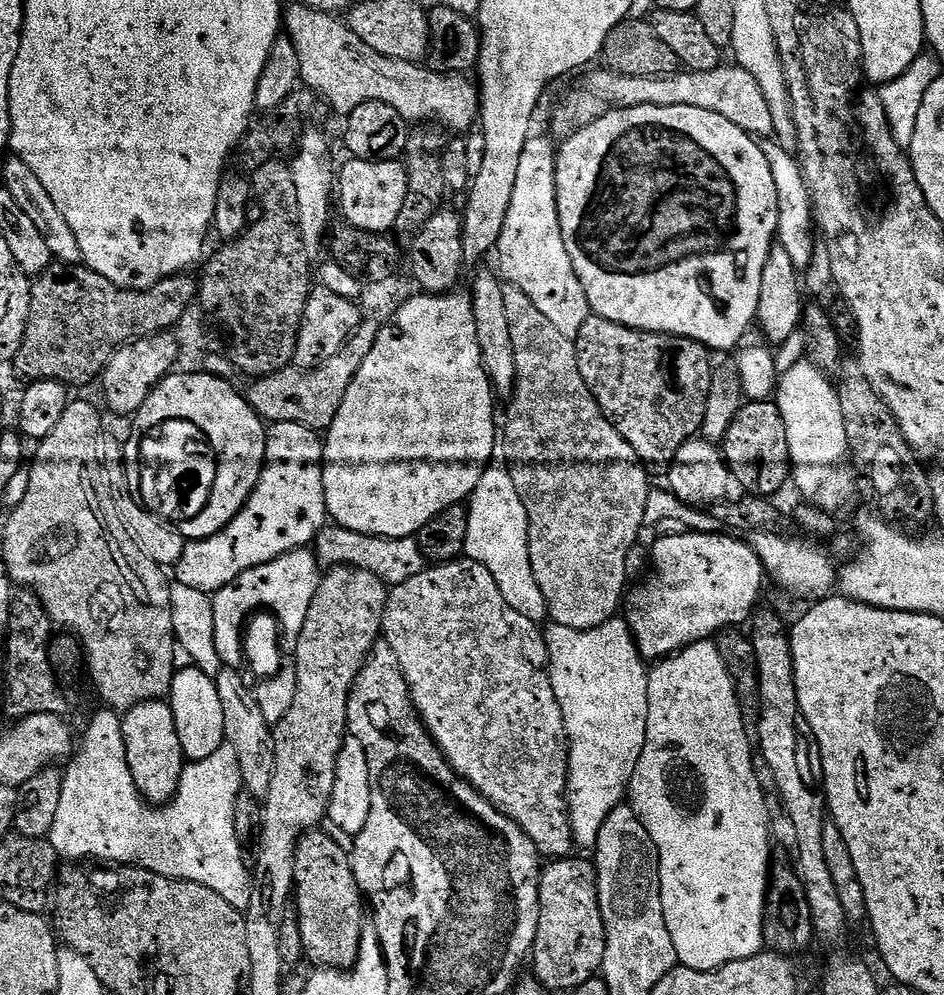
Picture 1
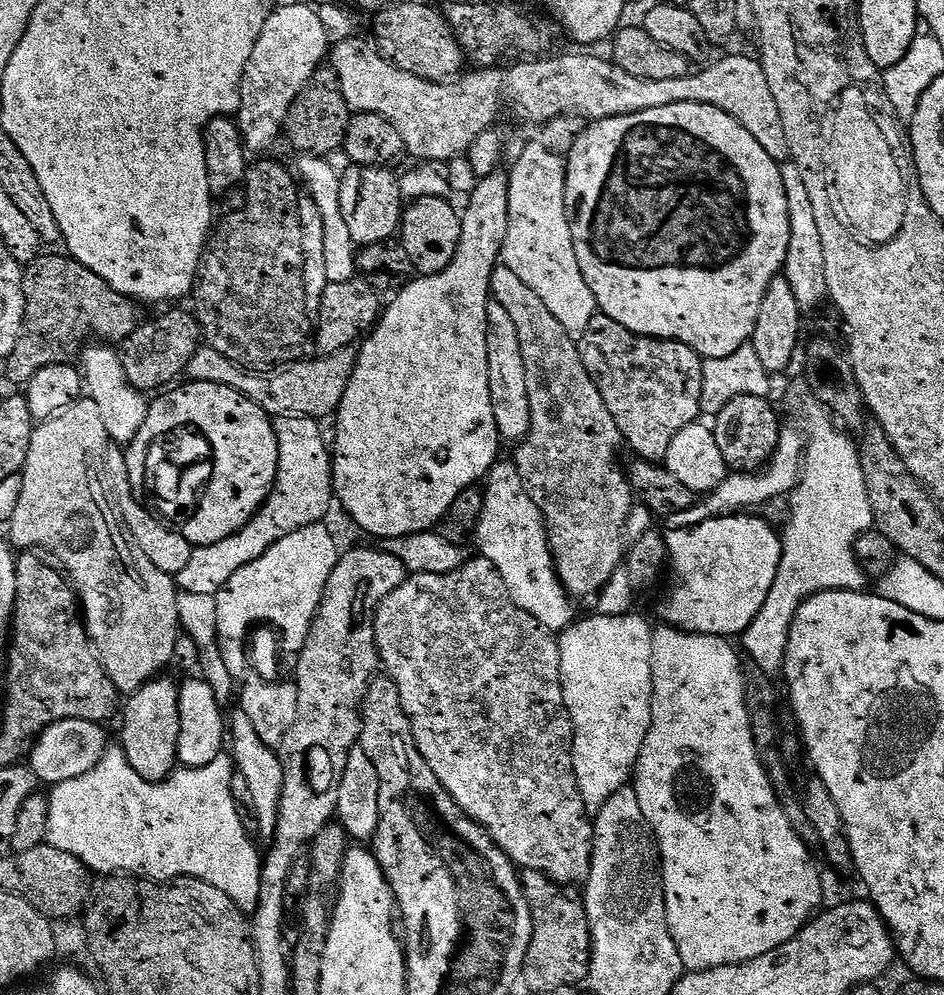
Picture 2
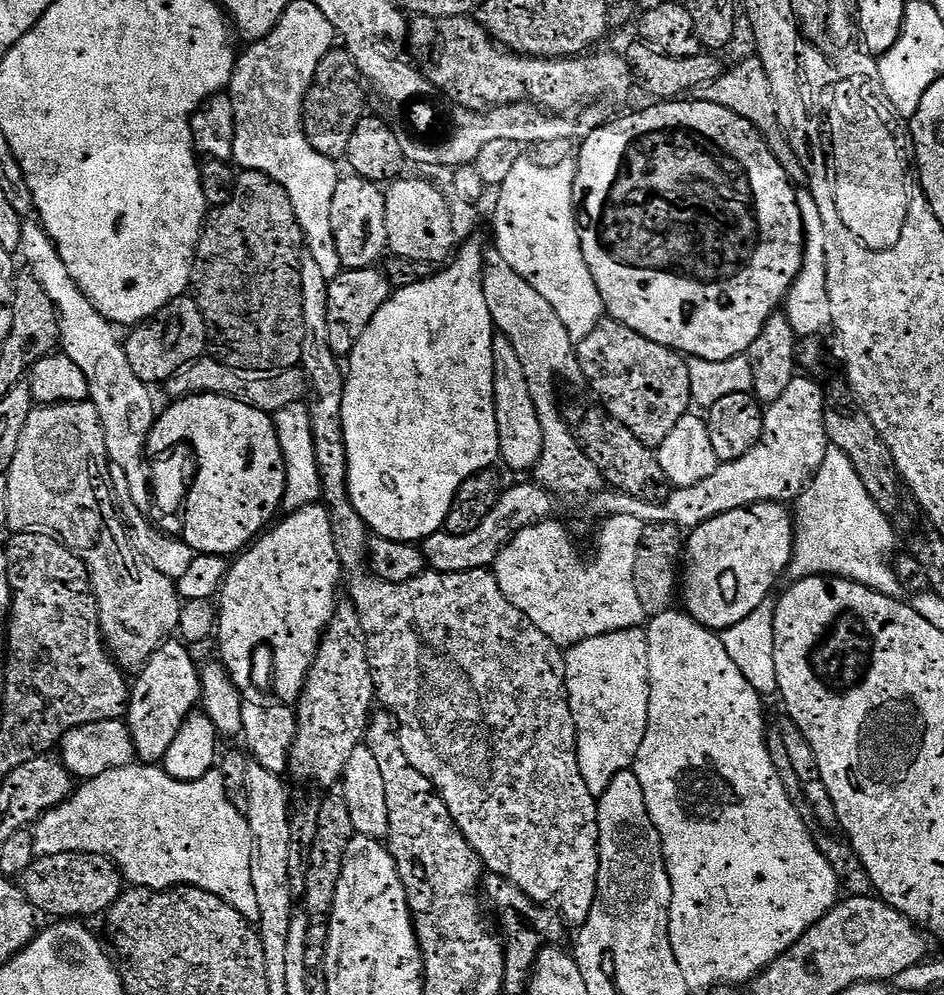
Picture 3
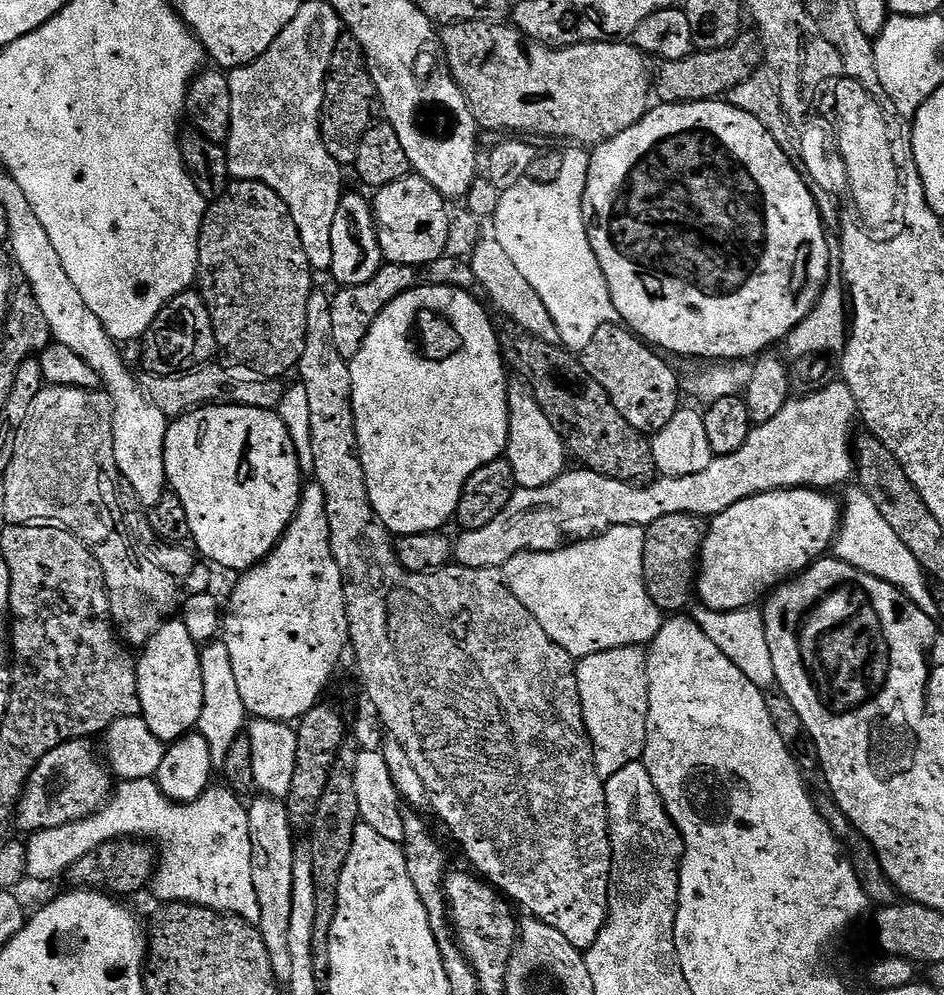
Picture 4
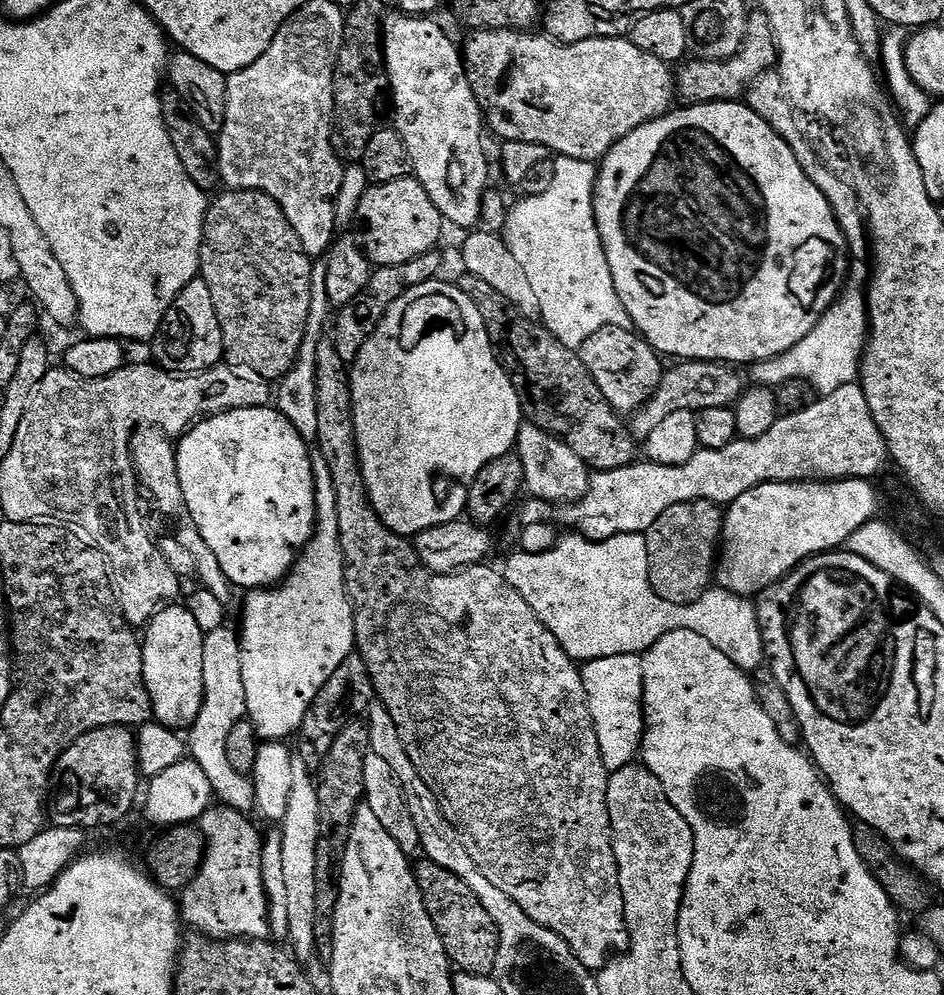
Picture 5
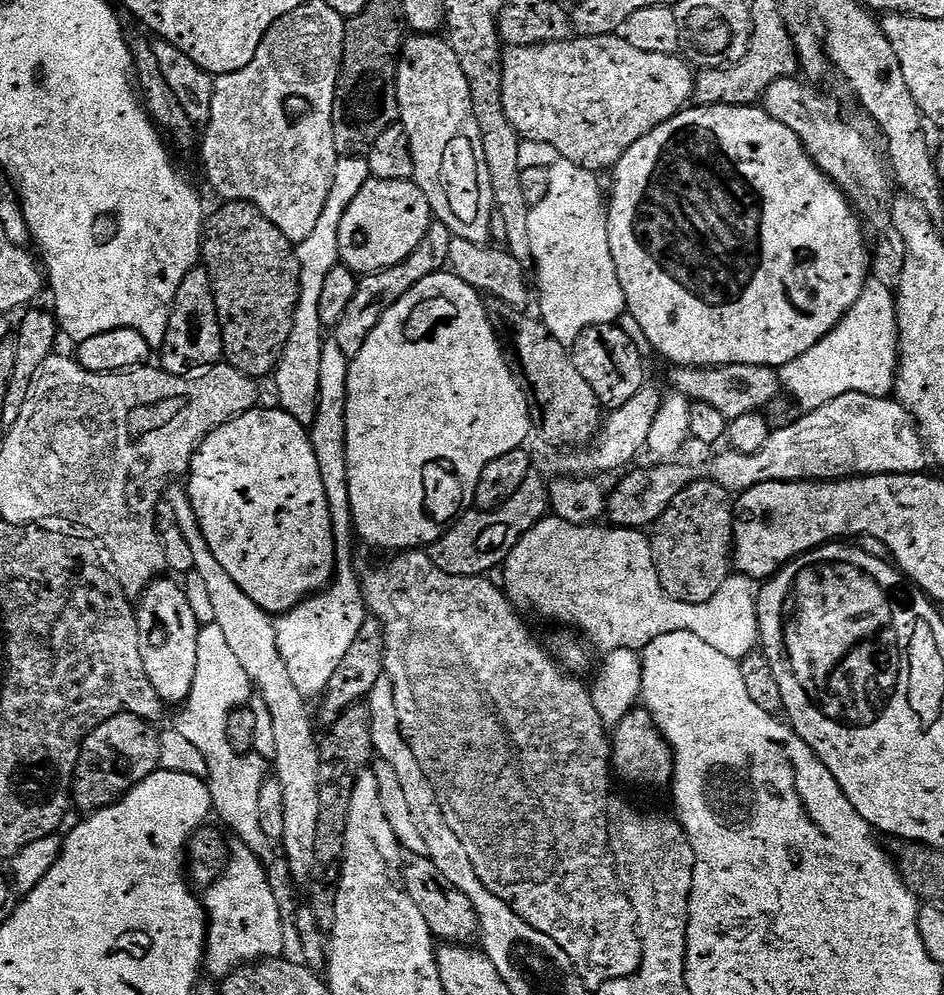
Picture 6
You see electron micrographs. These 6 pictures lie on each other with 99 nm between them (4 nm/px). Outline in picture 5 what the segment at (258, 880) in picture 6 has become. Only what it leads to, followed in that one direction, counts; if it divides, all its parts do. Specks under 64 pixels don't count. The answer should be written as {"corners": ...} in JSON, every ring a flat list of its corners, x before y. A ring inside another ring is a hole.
{"corners":[[213,806,200,817,204,864,178,900,183,923,213,940,268,940,270,936,268,899,262,882,262,832,244,816,238,808]]}

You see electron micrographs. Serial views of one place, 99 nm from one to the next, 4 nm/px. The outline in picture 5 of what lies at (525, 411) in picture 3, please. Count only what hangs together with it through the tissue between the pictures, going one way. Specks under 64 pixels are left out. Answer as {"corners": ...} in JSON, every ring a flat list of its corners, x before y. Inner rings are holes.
{"corners":[[524,422,516,439,515,455,519,456,524,471,524,487,529,497,544,500,547,504,573,504,588,493,590,469,558,437,542,430,537,424]]}

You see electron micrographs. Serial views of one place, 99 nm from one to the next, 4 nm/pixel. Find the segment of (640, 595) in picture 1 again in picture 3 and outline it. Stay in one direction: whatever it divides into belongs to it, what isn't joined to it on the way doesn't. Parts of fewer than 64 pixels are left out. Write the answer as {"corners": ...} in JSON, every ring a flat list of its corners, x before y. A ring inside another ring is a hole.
{"corners":[[773,502,770,504,754,504,751,508,739,508,738,510,730,510,730,514,718,514,714,518,710,518,710,522,702,522,697,528,691,529,686,536,686,551,682,561,682,600,684,596,683,607,688,615,696,619,702,626,713,630,723,630,732,628,738,622,742,622,742,618,747,618,749,614,754,614,754,610,758,610,758,606,762,606,769,599,768,596,772,592,772,587,776,584,776,579,787,573,788,563,792,561,792,545,794,543,794,516,791,511,788,512,783,503]]}

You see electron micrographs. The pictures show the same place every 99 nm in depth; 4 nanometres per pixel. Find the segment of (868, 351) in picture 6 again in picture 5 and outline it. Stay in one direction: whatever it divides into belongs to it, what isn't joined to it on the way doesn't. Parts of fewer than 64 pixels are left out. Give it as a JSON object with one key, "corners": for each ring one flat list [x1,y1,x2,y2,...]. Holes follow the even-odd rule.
{"corners":[[852,260,839,296,836,297,834,303,826,310,826,314,822,314,818,326,814,326,814,330,810,330,810,334,806,334,806,338,802,338,802,342,798,342,798,346,790,346,790,350,778,354,772,360,758,360,755,364,751,365,750,372,752,372,753,378,756,379,753,381,760,386,775,386,777,384,785,384,791,380,807,380,816,389,817,393,820,394,827,394,847,384,857,383,860,375,860,362,864,358,864,349,868,347,870,335,868,326,868,298,866,295,869,283,869,262]]}

